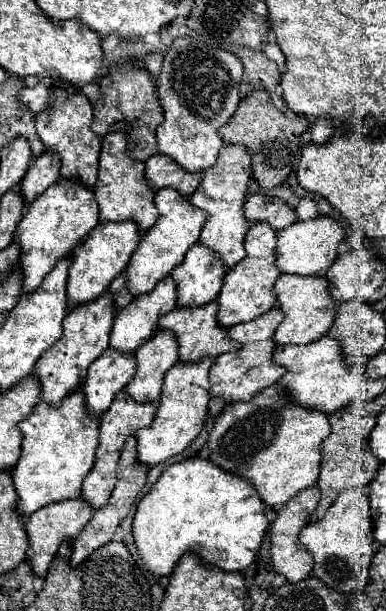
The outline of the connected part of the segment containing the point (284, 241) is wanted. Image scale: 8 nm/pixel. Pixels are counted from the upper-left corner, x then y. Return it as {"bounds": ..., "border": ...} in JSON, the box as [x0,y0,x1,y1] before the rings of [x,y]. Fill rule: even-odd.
{"bounds":[277,215,345,275],"border":[[[319,215],[315,219],[297,221],[287,229],[279,231],[277,267],[281,273],[293,273],[293,275],[325,275],[325,271],[333,265],[333,261],[339,255],[337,247],[343,241],[343,237],[345,237],[345,229],[333,217]]]}

